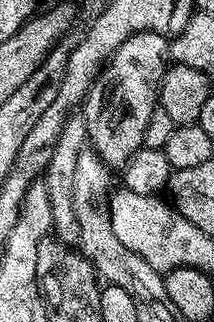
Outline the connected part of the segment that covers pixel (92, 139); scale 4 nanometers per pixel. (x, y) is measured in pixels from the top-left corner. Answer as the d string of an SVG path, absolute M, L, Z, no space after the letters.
M138 31L130 38L121 41L119 47L111 53L111 58L103 64L98 79L94 79L87 88L87 98L81 104L81 114L87 130L87 141L90 150L103 158L103 162L112 169L124 166L132 152L138 150L143 142L147 121L157 109L157 81L162 79L165 62L169 55L164 36L155 31Z

